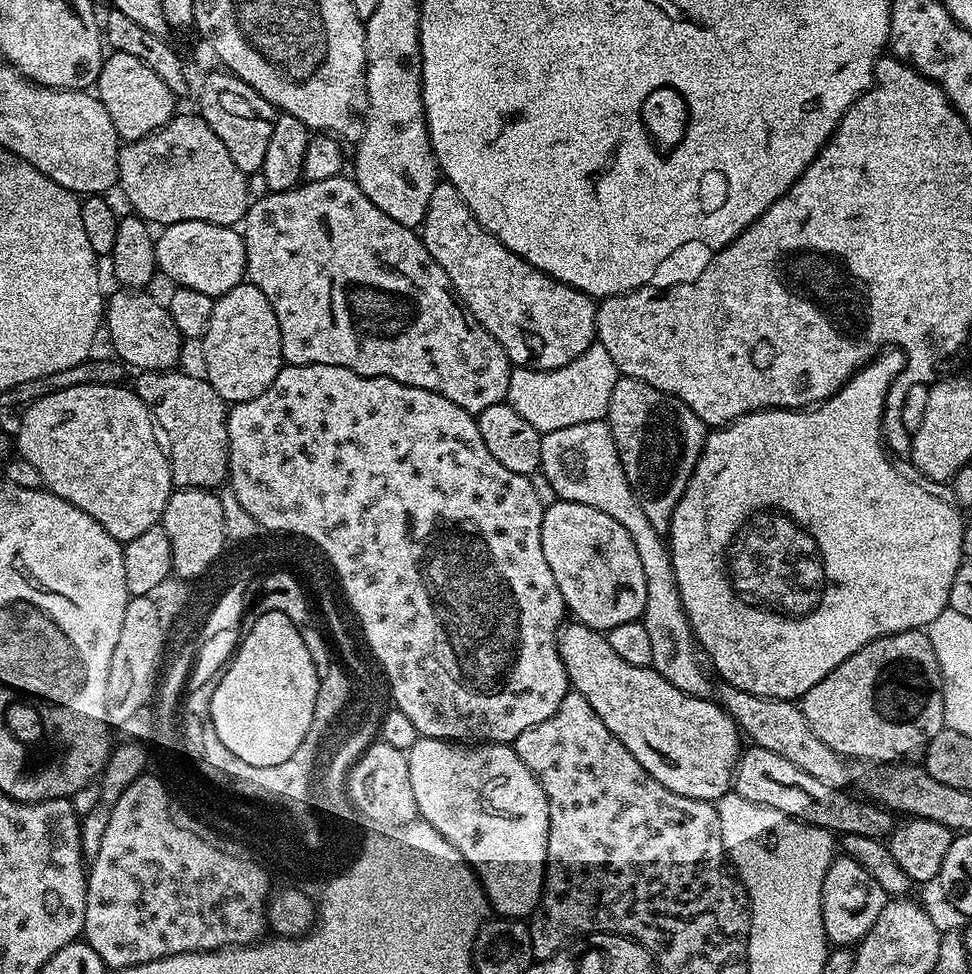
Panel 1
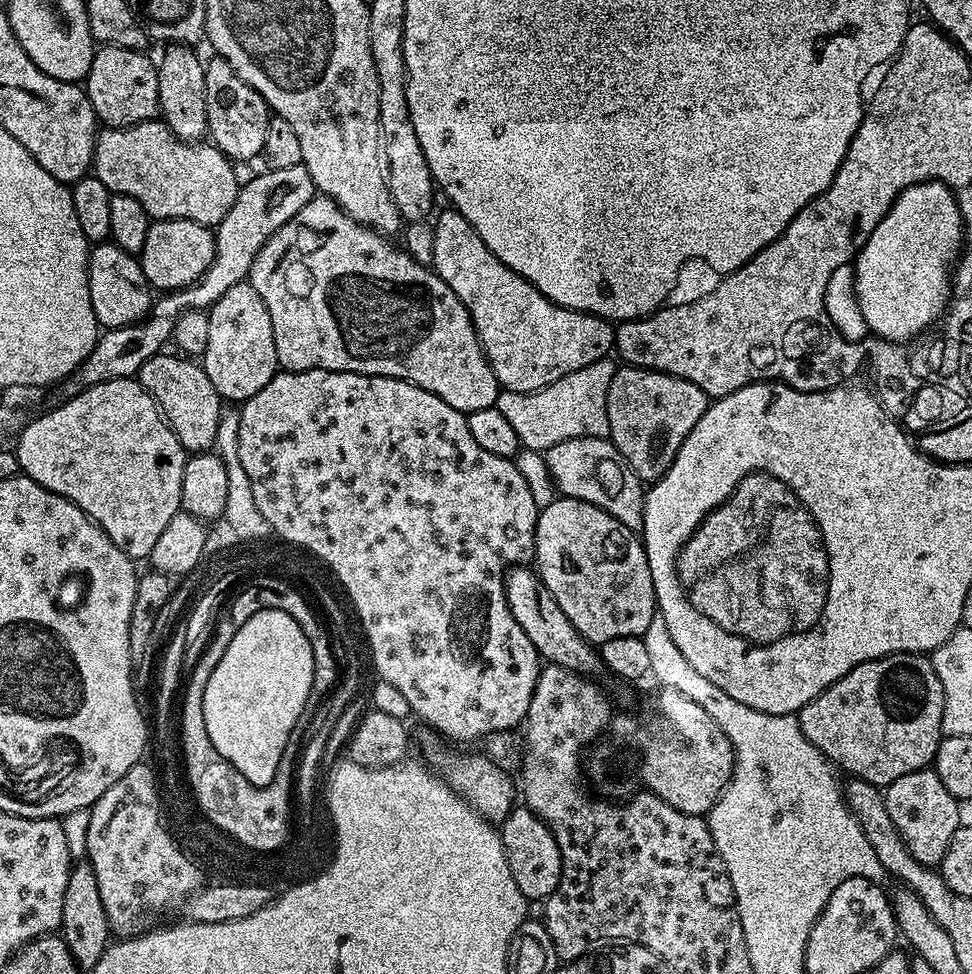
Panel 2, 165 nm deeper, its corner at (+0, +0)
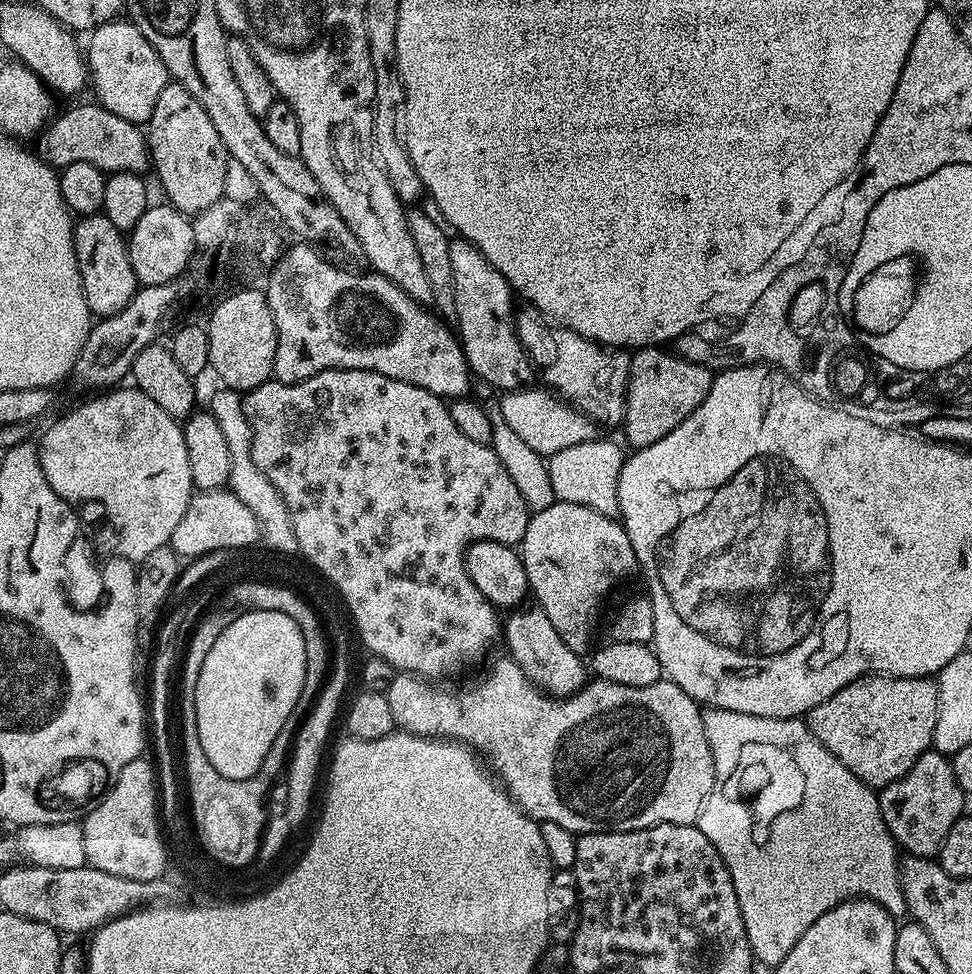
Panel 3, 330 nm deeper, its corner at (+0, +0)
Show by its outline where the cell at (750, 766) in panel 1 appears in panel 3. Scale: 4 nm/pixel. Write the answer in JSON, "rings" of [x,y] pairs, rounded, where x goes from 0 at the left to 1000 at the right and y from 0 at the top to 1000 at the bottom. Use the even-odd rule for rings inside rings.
{"rings":[[[515,671],[503,684],[499,694],[494,694],[491,698],[475,703],[474,706],[456,706],[457,704],[456,701],[438,698],[435,694],[425,694],[423,690],[410,691],[405,696],[405,700],[401,700],[397,711],[407,744],[427,756],[464,758],[480,764],[505,785],[513,804],[517,805],[519,812],[530,821],[534,830],[556,846],[574,844],[574,848],[582,848],[584,854],[600,856],[602,854],[647,854],[668,850],[674,846],[716,846],[719,843],[722,828],[735,807],[737,798],[735,778],[730,770],[730,762],[726,758],[724,731],[721,724],[717,723],[714,717],[710,717],[710,713],[706,713],[706,708],[699,706],[692,698],[680,696],[669,704],[636,704],[636,700],[609,696],[591,714],[573,717],[565,715],[555,704],[548,702],[546,696],[531,683],[526,674]]]}

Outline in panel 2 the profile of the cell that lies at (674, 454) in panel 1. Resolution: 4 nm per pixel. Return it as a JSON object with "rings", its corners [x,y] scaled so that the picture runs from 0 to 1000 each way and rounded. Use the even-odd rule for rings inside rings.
{"rings":[[[653,376],[635,377],[623,405],[623,425],[628,433],[624,451],[640,466],[648,483],[660,495],[674,495],[689,483],[706,446],[714,441],[718,429],[726,425],[730,409],[714,392],[706,392],[684,382]]]}

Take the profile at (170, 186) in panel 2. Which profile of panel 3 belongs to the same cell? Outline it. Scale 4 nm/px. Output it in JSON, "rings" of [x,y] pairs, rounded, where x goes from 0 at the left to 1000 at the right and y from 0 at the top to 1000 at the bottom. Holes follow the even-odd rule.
{"rings":[[[94,106],[78,107],[75,111],[68,112],[66,116],[63,114],[46,130],[39,141],[41,163],[59,175],[72,170],[72,166],[93,166],[109,179],[151,178],[154,172],[151,139],[141,128],[130,125],[130,121],[113,117],[113,113],[106,111],[103,106]]]}

